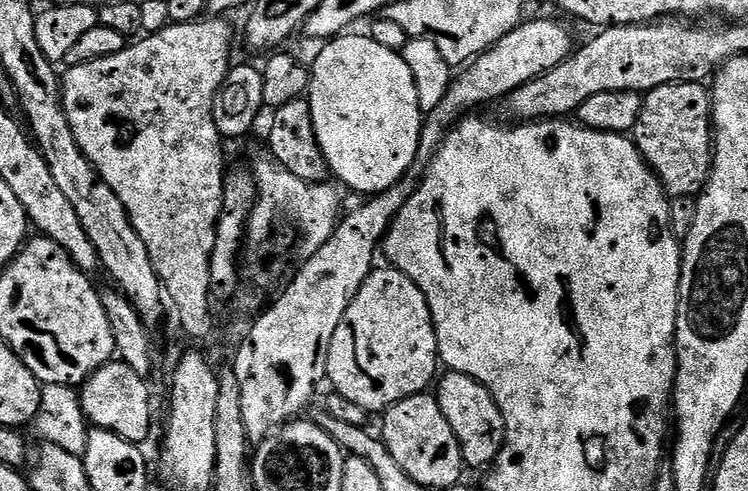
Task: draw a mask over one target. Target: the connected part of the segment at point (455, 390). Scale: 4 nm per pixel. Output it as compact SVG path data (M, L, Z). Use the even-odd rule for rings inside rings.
M448 370L439 377L434 395L438 406L442 406L442 414L446 414L446 422L450 422L450 430L454 430L454 438L458 438L465 465L469 469L487 469L504 442L502 410L498 410L498 402L494 402L490 390L466 374Z

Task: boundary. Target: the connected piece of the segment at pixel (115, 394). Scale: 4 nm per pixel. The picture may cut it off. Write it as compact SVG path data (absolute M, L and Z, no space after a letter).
M122 362L103 364L89 380L84 381L79 389L80 405L84 411L84 417L89 425L110 430L122 439L130 441L131 444L143 445L143 440L152 432L152 396L148 393L148 383L145 377L139 376L134 370L130 370L130 366Z

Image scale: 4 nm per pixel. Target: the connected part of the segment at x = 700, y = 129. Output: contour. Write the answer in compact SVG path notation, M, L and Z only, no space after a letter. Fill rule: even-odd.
M700 82L667 84L650 90L644 96L642 114L638 114L638 122L630 136L669 197L699 197L712 172L711 91Z

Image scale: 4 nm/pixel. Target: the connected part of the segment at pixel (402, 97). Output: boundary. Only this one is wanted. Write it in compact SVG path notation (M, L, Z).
M341 34L325 43L324 48L316 56L316 61L310 64L310 83L306 93L306 99L312 111L312 121L314 122L314 134L316 144L322 150L322 154L328 163L329 173L333 177L337 176L348 188L353 188L356 192L368 192L364 194L375 194L385 192L390 186L394 186L410 170L414 158L418 154L420 145L420 130L422 127L422 113L418 106L418 90L414 86L414 74L410 74L410 66L406 66L403 55L394 50L386 50L386 46L378 46L378 42L372 40L371 35L348 36L352 34Z

